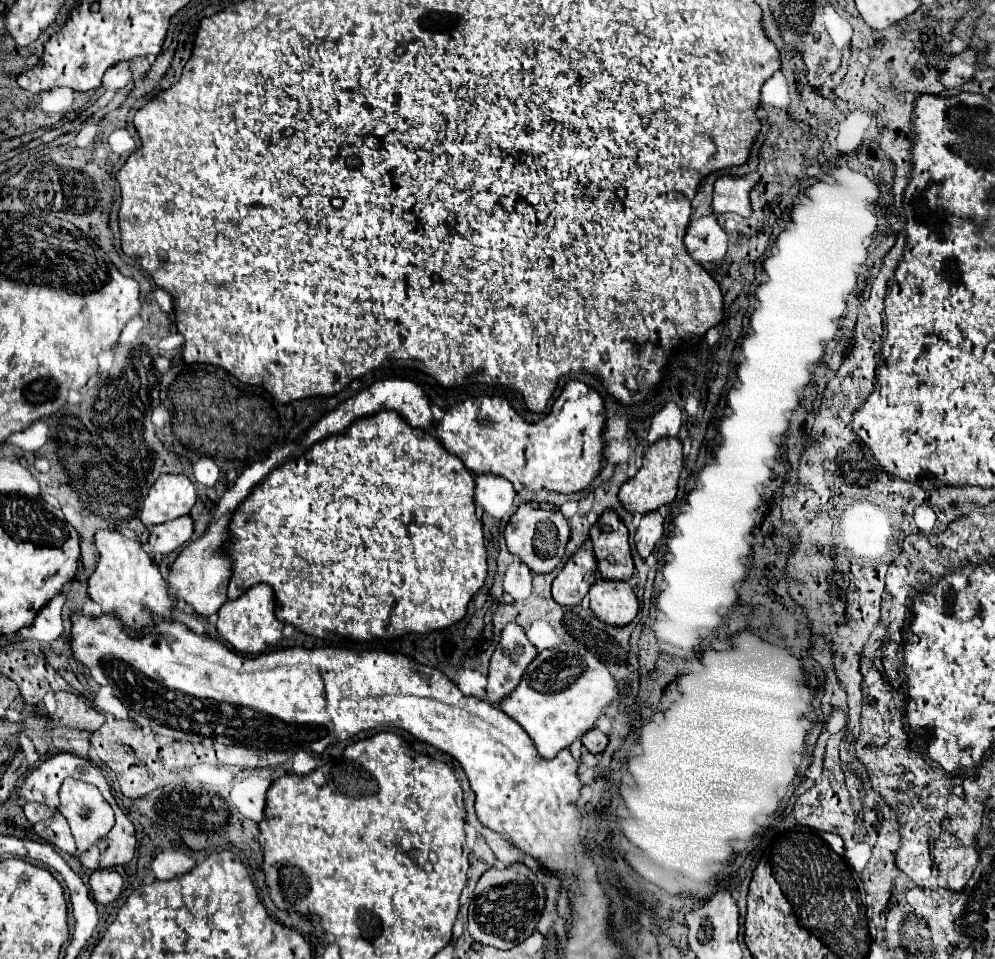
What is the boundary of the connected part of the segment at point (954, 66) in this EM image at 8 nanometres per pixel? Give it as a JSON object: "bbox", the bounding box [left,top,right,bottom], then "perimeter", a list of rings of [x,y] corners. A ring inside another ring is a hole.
{"bbox":[937,50,977,88],"perimeter":[[[965,50],[961,54],[955,54],[947,60],[947,68],[939,70],[937,78],[945,88],[961,88],[967,80],[971,80],[975,72],[975,60],[977,54],[973,50]]]}

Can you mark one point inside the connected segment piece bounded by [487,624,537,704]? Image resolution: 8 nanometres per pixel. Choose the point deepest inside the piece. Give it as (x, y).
(514, 653)

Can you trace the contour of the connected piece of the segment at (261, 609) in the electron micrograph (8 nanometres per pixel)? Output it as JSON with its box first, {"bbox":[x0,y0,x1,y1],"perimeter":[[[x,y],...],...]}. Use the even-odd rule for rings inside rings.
{"bbox":[217,583,283,654],"perimeter":[[[265,583],[251,586],[245,594],[241,594],[237,600],[225,602],[219,610],[217,620],[217,632],[219,636],[233,646],[239,654],[263,654],[269,652],[273,646],[277,646],[283,638],[283,622],[279,622],[275,616],[276,598],[273,588]]]}

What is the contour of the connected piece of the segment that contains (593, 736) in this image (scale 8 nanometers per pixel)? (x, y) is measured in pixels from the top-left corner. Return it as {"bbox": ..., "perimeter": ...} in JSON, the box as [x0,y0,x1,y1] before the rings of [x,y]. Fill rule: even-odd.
{"bbox":[583,728,609,754],"perimeter":[[[593,728],[583,736],[583,746],[591,752],[591,754],[601,754],[609,744],[609,736],[603,734],[601,730]]]}

